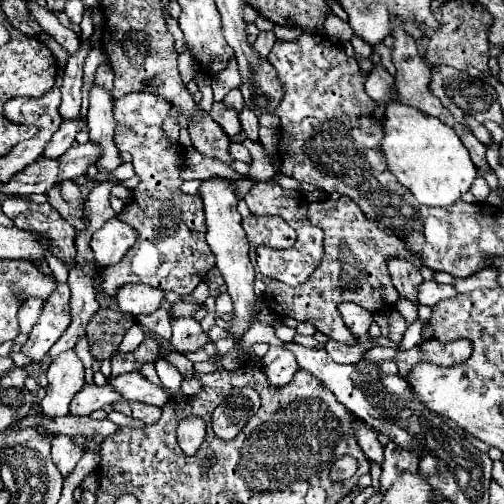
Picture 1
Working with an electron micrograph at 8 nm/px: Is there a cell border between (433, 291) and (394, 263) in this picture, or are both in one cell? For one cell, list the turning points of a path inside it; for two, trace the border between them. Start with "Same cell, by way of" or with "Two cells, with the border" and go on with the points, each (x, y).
Two cells, with the border (419, 305), (417, 300), (417, 290), (420, 288), (420, 285), (425, 281)

